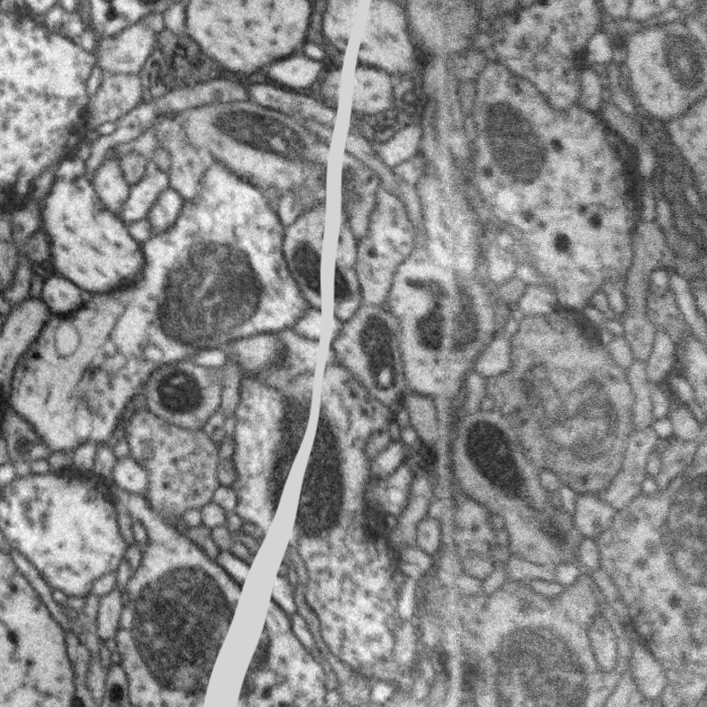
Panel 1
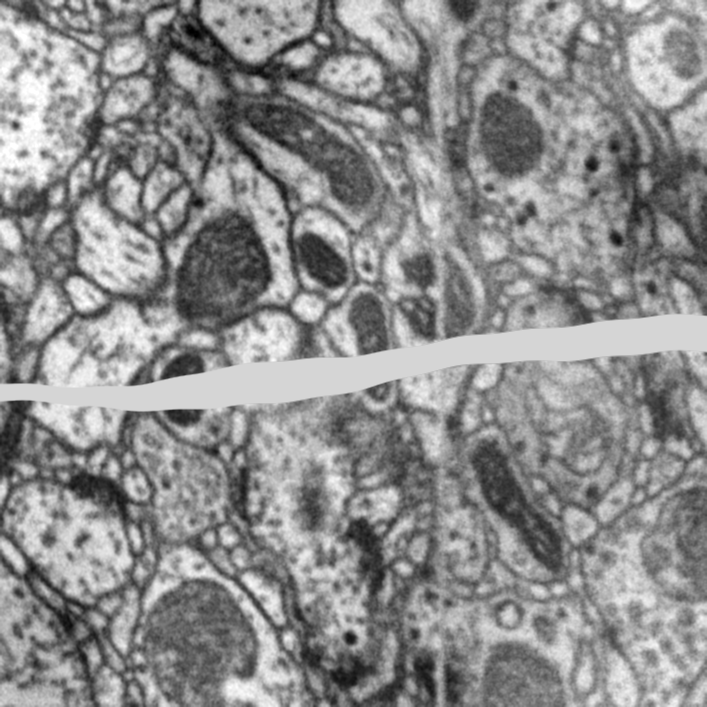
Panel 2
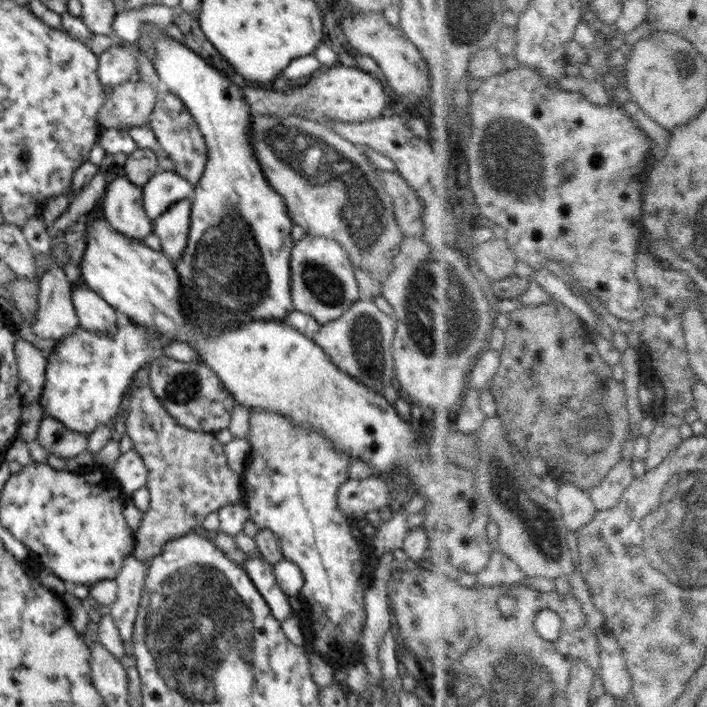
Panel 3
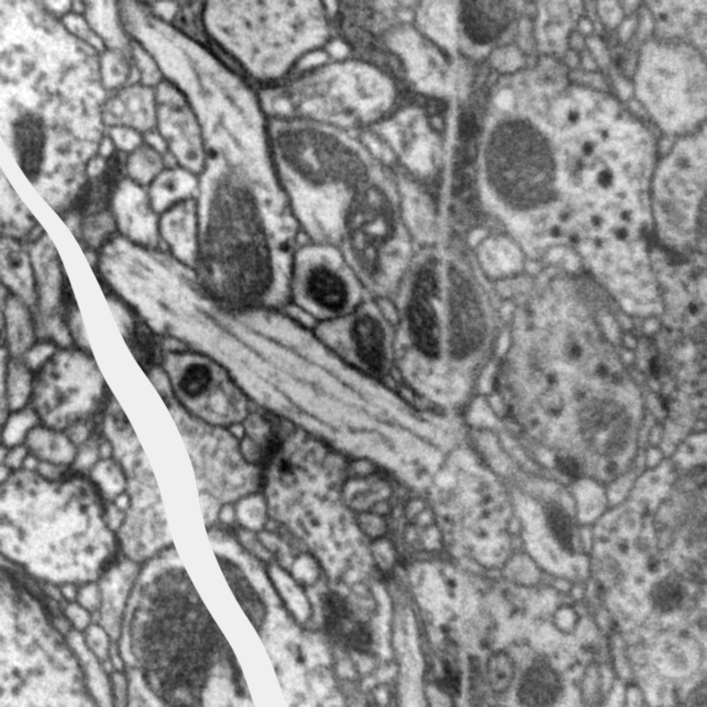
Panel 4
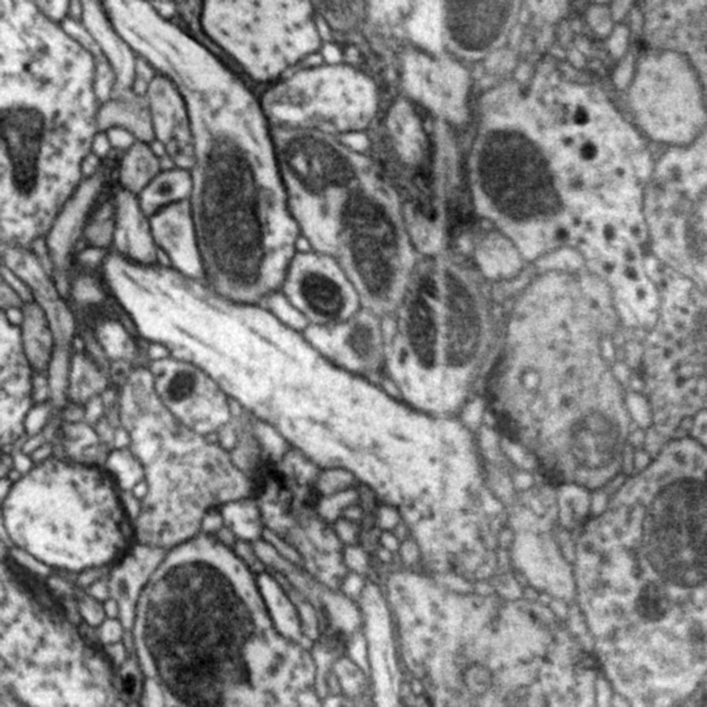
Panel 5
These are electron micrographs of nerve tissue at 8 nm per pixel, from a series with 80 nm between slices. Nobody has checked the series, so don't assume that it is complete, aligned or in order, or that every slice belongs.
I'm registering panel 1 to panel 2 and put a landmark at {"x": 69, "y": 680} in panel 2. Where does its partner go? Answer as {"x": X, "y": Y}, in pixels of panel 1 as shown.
{"x": 54, "y": 663}

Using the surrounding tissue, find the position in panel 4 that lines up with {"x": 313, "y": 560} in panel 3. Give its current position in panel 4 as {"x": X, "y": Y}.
{"x": 329, "y": 552}

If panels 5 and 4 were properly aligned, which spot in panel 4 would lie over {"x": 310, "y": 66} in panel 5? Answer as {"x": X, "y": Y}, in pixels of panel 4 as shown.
{"x": 318, "y": 62}

